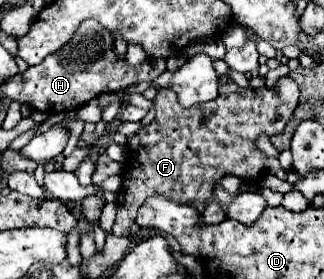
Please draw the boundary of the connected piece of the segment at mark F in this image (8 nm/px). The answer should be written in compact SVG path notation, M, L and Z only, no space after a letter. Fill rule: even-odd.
M291 78L279 80L277 88L279 88L279 94L273 94L273 90L265 88L265 86L253 90L253 88L239 88L235 82L223 82L219 86L221 94L213 102L191 106L191 108L181 108L175 92L169 88L161 88L153 100L155 120L137 132L141 136L139 148L133 154L131 168L129 168L129 164L125 166L123 192L119 192L119 198L125 200L121 204L125 204L125 206L117 208L117 220L113 226L113 234L123 236L131 230L131 226L135 224L135 220L131 220L131 218L135 218L141 202L149 196L159 194L159 196L167 196L169 200L173 200L177 204L191 204L191 206L199 208L199 206L205 206L211 202L215 182L219 182L227 174L239 176L245 182L259 182L267 174L267 168L265 168L267 156L255 146L255 140L261 132L267 132L269 138L279 134L287 126L287 122L297 106L297 100L299 100L299 88Z

